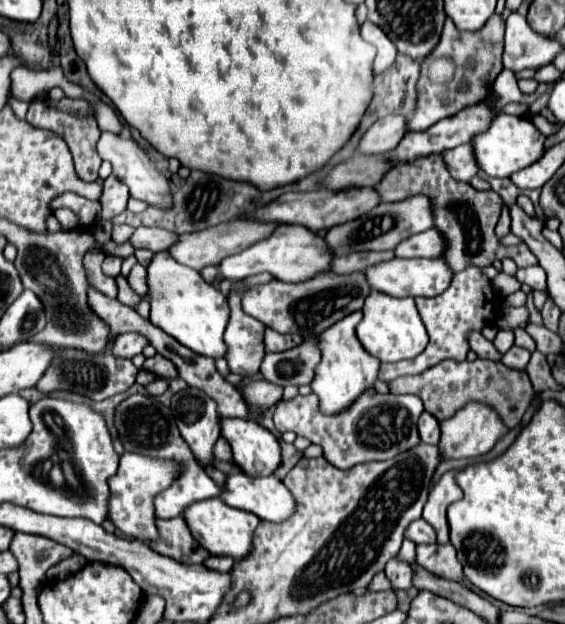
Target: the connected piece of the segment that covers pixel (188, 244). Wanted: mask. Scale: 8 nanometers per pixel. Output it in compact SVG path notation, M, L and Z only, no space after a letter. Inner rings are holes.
M236 218L236 220L230 220L230 222L218 224L214 228L206 228L202 232L180 236L178 244L174 244L170 248L170 254L180 264L190 266L190 268L194 268L194 270L200 272L202 268L206 268L206 266L218 266L226 256L238 254L244 248L248 248L250 244L256 244L256 242L268 238L274 232L276 226L278 226L276 222L260 222L260 220L250 220L250 218Z

